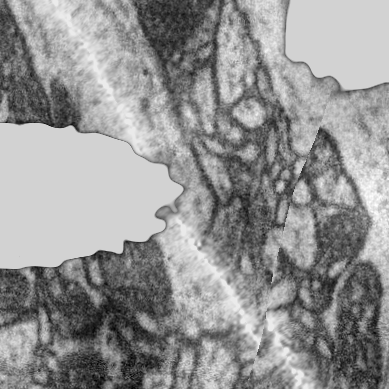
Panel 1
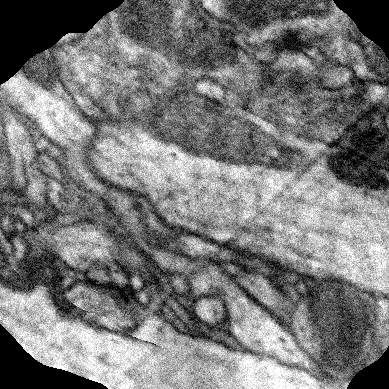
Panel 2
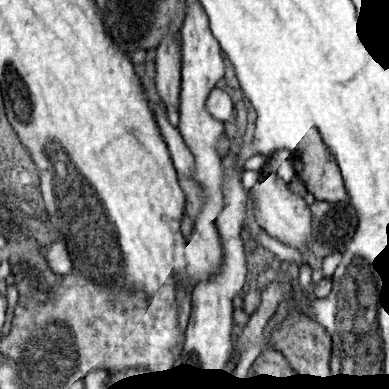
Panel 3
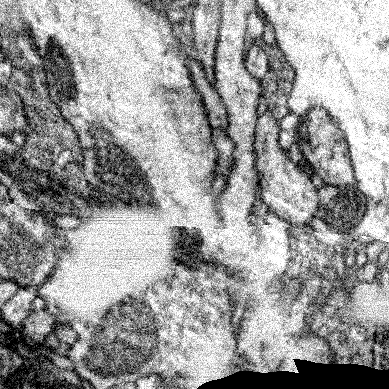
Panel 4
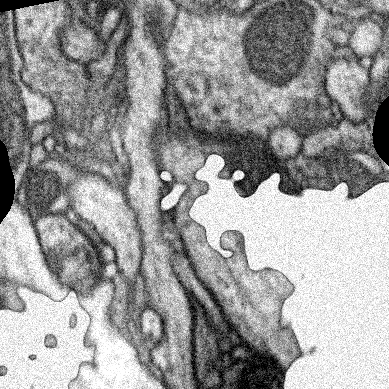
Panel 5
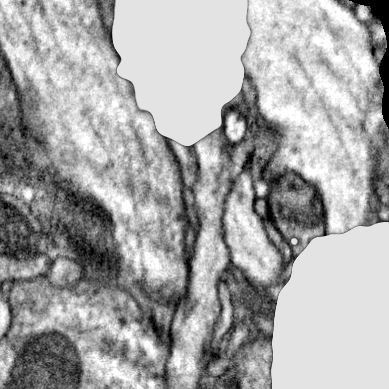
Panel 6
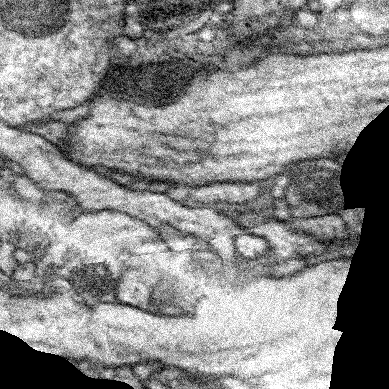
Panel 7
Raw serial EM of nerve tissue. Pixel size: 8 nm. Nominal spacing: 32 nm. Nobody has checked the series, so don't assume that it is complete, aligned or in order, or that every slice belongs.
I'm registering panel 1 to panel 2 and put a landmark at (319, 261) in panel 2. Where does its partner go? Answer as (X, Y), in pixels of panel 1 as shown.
(142, 61)

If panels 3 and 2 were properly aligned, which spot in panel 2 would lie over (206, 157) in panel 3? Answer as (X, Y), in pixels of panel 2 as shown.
(181, 265)

